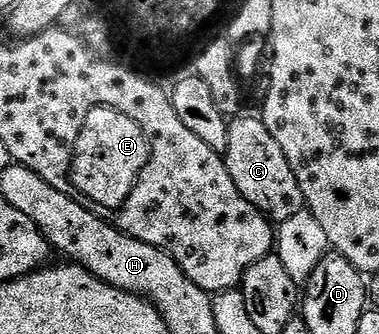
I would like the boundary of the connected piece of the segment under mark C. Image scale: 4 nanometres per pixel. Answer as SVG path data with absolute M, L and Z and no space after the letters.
M241 115L229 120L226 151L222 156L230 171L230 179L234 179L234 187L238 187L241 195L258 207L269 221L281 223L305 208L302 187L298 187L294 171L290 171L290 162L259 116Z

